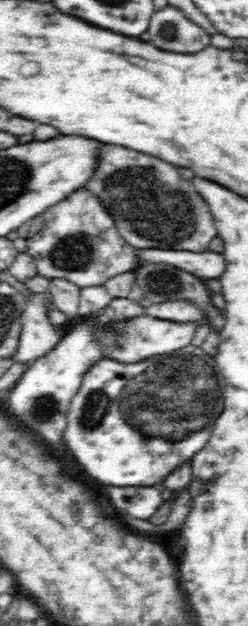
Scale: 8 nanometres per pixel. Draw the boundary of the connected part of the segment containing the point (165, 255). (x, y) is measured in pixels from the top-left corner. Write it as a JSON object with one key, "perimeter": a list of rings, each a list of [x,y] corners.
{"perimeter":[[[138,249],[140,262],[166,262],[176,268],[182,268],[200,279],[220,278],[226,270],[226,259],[223,253],[186,252],[186,250],[144,250]]]}

